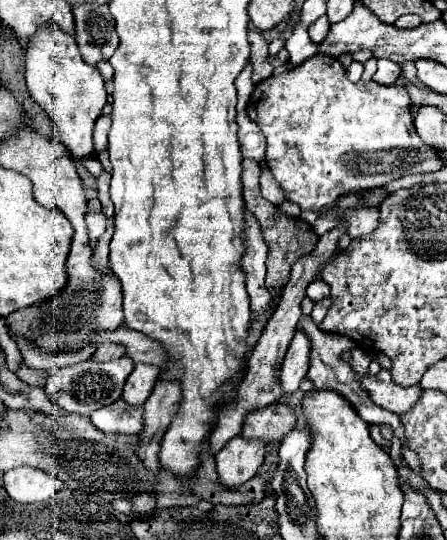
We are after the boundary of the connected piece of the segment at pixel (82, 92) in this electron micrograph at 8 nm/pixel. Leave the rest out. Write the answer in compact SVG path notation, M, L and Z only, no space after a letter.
M42 25L42 29L38 29L26 51L26 85L32 99L52 119L56 137L66 145L70 155L76 159L94 155L94 123L102 115L108 93L100 71L84 63L72 35L52 29L52 25Z

